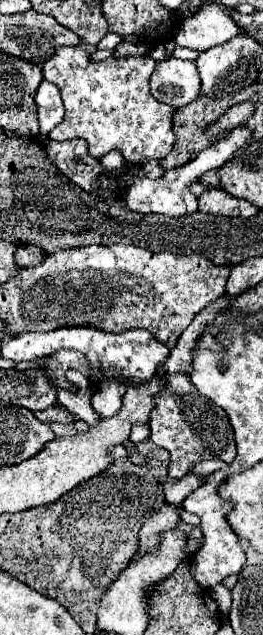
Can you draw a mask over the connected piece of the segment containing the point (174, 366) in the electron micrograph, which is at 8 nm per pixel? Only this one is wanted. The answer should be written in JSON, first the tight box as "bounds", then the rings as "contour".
{"bounds":[163,295,230,375],"contour":[[[227,295],[219,297],[217,300],[210,303],[208,306],[193,319],[193,323],[181,333],[181,337],[177,339],[177,345],[171,349],[169,359],[163,365],[165,373],[183,373],[187,375],[191,371],[191,349],[195,347],[195,339],[199,337],[199,333],[203,331],[203,325],[209,325],[213,319],[213,313],[217,313],[223,307],[226,307],[230,302]]]}

